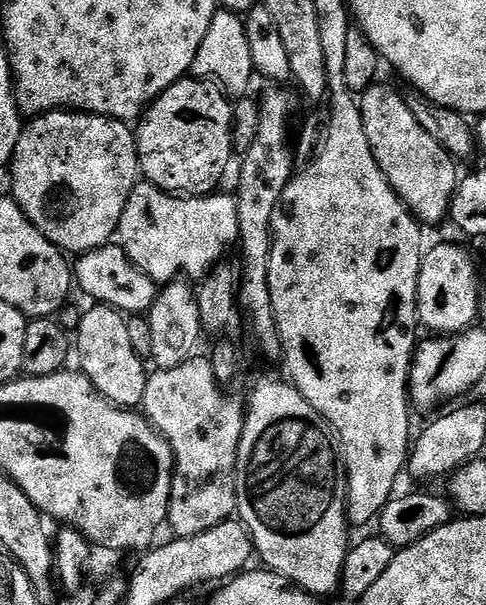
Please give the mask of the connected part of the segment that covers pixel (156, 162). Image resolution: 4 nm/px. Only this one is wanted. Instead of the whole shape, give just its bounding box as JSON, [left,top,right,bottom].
[134,78,233,196]

